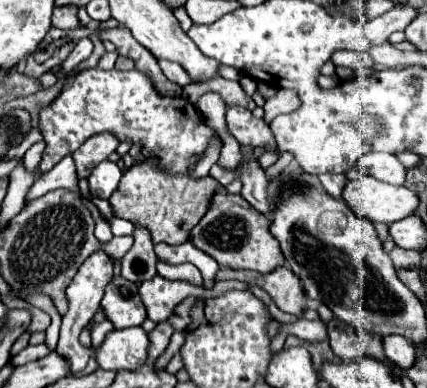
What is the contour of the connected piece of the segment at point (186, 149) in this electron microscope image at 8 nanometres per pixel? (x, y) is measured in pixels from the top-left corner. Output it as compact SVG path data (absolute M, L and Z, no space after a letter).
M99 67L79 71L69 81L69 85L59 93L59 97L55 97L55 101L51 101L51 105L43 107L43 111L39 113L39 131L47 143L47 147L43 151L43 161L39 165L39 173L47 173L49 169L53 169L65 155L77 151L89 137L99 135L99 133L111 133L119 141L129 141L131 145L141 145L143 157L155 159L163 171L167 171L171 175L183 175L183 173L191 171L191 167L203 157L209 141L213 137L217 137L215 129L211 129L205 123L205 119L199 115L199 111L195 109L195 105L191 101L187 101L183 97L159 95L153 81L139 69L103 71Z

